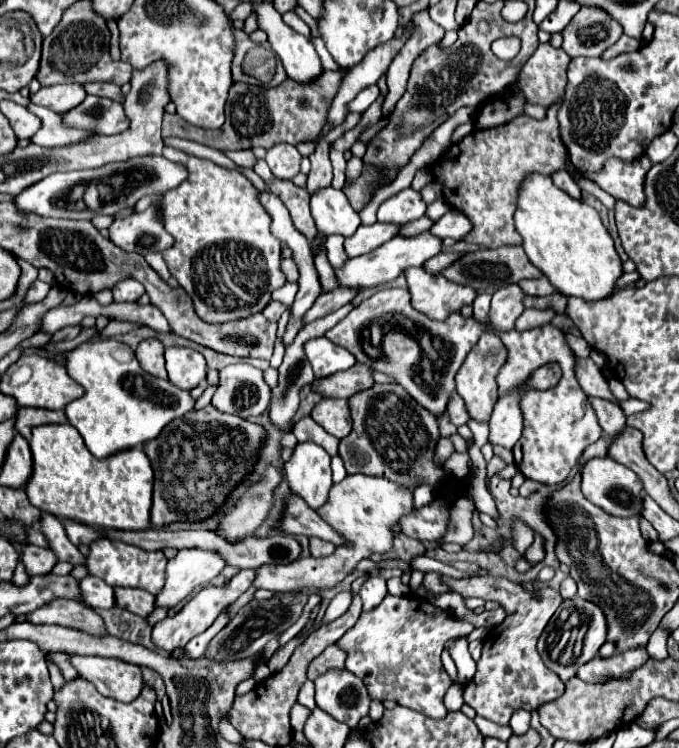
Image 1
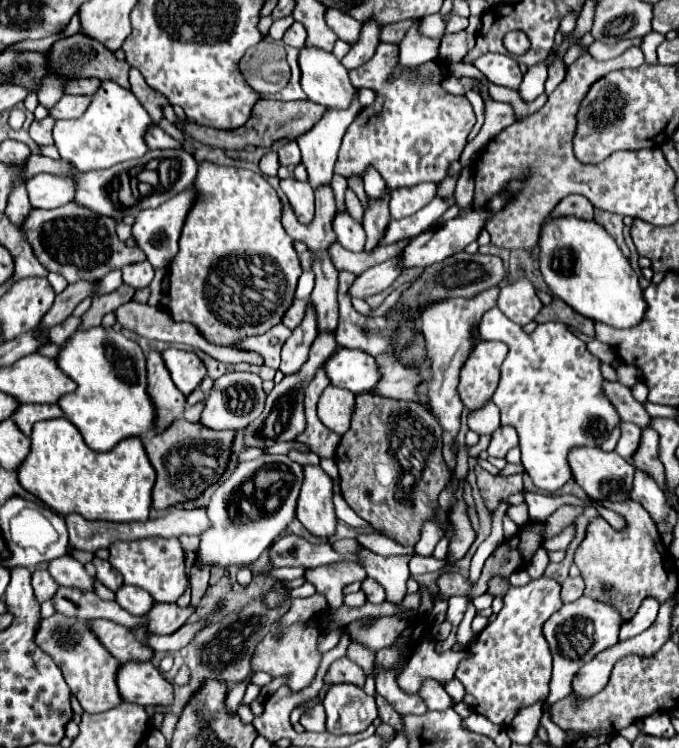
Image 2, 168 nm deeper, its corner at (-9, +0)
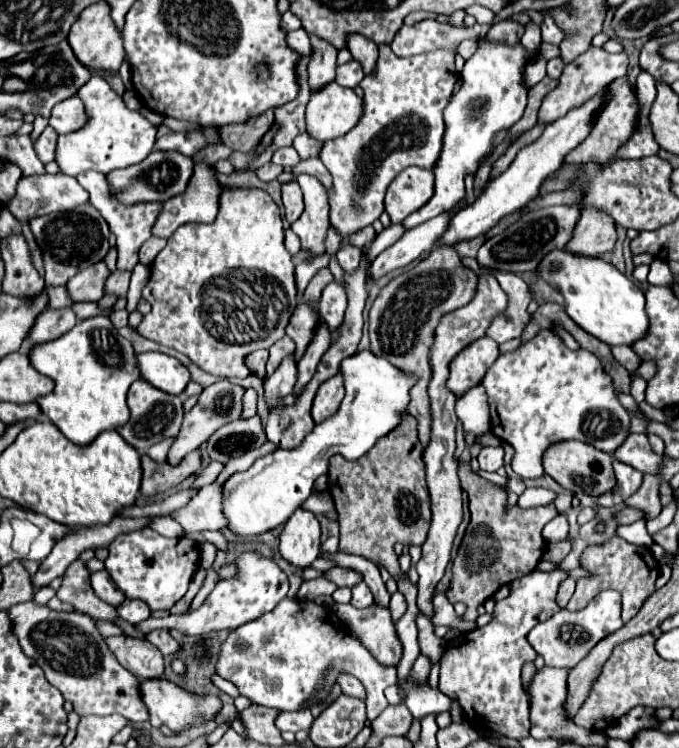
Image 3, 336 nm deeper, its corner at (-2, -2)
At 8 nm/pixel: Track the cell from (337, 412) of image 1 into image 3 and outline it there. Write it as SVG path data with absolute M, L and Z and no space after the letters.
M337 373L337 375L329 377L325 383L321 383L321 387L313 399L313 409L311 409L313 421L321 423L329 415L333 415L341 403L341 397L345 397L345 391L343 391L341 373Z

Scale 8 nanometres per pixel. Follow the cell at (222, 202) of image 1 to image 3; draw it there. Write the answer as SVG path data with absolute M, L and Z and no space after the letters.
M225 189L219 199L219 215L213 223L209 225L199 225L199 223L185 223L181 225L173 237L167 239L167 247L155 257L151 265L151 279L143 289L143 299L151 303L151 311L143 315L137 333L143 335L145 339L151 339L159 345L171 347L183 355L187 355L199 369L205 373L217 375L217 377L237 377L245 379L251 375L251 371L245 367L245 357L257 349L269 349L275 341L285 337L285 327L289 325L289 319L297 307L297 285L295 285L295 265L291 259L291 253L283 245L283 223L279 215L279 207L273 203L273 199L261 191L261 189Z

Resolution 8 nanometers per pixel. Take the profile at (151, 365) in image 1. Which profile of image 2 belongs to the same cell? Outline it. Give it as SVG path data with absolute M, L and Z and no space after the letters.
M152 351L148 355L148 393L152 401L156 403L156 431L160 433L166 429L174 419L182 417L182 411L186 407L186 397L172 385L172 379L168 377L168 369L164 365L164 359L160 357L160 351Z

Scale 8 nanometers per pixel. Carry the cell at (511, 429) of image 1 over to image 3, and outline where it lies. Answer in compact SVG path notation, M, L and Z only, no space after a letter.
M485 447L477 459L479 459L481 471L493 473L503 465L503 449L501 447Z

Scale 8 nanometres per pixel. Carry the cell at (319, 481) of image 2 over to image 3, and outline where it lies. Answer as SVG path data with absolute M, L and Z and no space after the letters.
M297 509L279 535L279 555L293 567L307 569L319 557L319 521L313 513Z

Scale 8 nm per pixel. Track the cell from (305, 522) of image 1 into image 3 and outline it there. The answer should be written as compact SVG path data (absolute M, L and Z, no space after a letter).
M335 604L333 611L381 665L399 665L403 645L397 637L397 629L389 609L383 609L379 605L356 609L351 604Z

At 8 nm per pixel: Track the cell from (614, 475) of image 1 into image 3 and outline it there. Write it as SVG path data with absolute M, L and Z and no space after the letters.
M561 441L551 443L551 447L543 455L543 467L545 475L553 477L561 487L569 489L571 493L585 493L585 495L601 495L613 489L615 475L611 465L611 455L597 451L593 445L581 443L581 441Z

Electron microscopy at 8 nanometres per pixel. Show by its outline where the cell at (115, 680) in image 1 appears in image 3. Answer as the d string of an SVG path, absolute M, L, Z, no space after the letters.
M167 679L141 681L141 695L143 695L143 701L149 709L151 725L153 727L167 725L173 731L183 731L183 729L189 729L189 727L203 725L203 723L211 721L223 707L223 703L217 695L213 695L213 693L195 693L195 691L179 687L171 681L167 681Z

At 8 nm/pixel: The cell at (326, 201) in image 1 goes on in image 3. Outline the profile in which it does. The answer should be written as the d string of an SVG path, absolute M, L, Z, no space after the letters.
M343 247L339 253L337 253L337 261L339 261L339 265L341 265L341 269L345 271L345 273L353 273L353 271L357 271L357 267L359 267L359 261L361 261L361 249L357 249L357 247Z

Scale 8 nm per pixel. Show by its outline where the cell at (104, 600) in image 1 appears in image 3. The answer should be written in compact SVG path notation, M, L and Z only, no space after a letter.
M125 599L119 609L117 609L117 615L125 621L129 621L131 625L137 625L145 619L149 619L151 615L151 609L143 603L143 601L137 601L137 599Z

